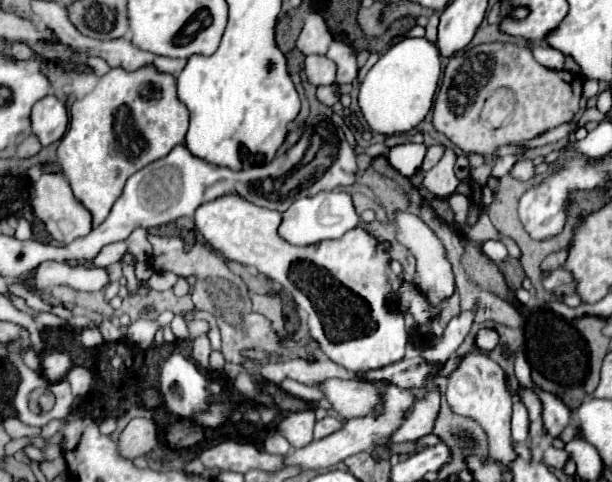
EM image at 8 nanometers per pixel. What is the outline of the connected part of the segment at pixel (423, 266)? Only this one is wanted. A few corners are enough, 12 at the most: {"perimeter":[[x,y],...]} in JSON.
{"perimeter":[[396,211],[396,239],[416,259],[430,305],[456,287],[444,243],[418,215]]}

